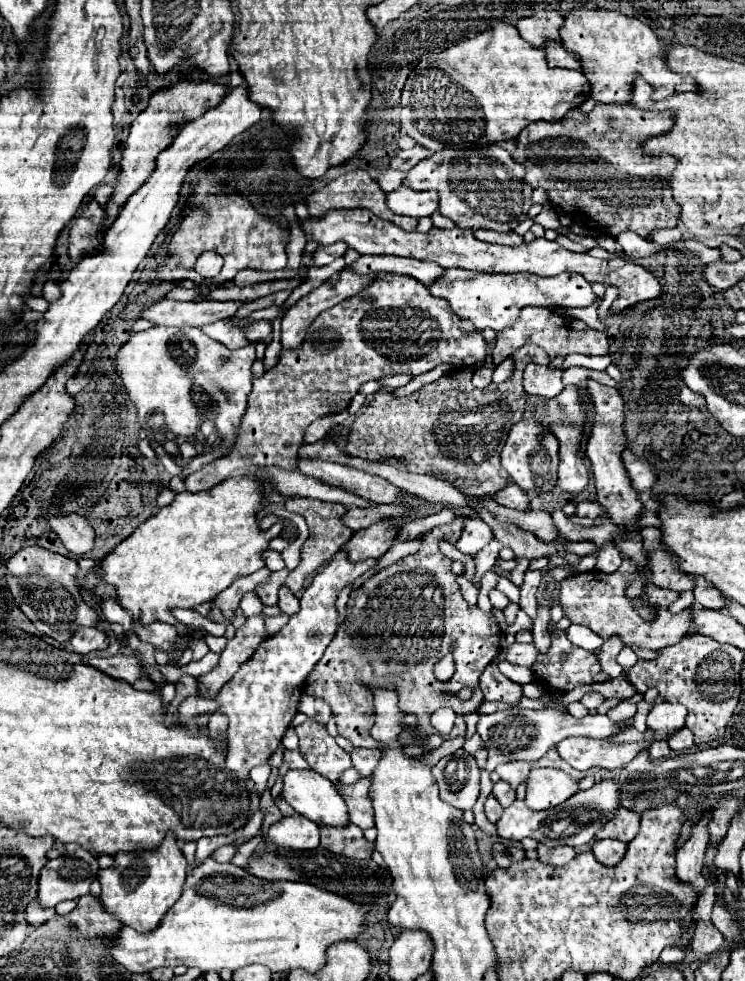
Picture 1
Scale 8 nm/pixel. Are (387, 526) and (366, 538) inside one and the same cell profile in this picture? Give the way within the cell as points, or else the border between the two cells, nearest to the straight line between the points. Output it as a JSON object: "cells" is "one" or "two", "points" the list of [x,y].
{"cells":"one","points":[[375,531]]}

